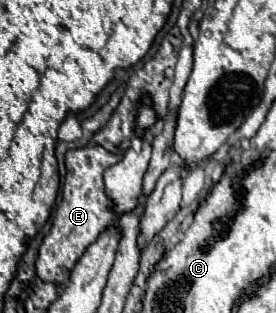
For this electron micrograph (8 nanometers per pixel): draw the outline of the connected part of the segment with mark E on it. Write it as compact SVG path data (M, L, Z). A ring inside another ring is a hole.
M90 143L82 149L72 149L66 153L66 171L68 173L66 173L66 181L64 181L64 189L62 189L62 203L56 209L52 229L44 237L38 259L36 259L36 275L42 281L54 283L58 287L66 285L70 267L78 261L78 257L86 251L86 247L96 241L100 231L106 229L108 225L112 225L114 217L108 209L110 201L104 193L102 173L116 161L118 161L118 155L108 153L104 147L100 147L96 143Z

